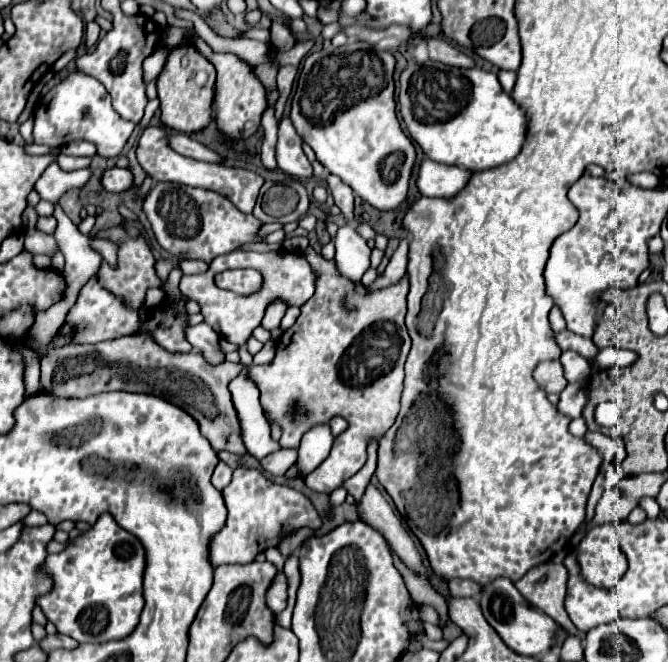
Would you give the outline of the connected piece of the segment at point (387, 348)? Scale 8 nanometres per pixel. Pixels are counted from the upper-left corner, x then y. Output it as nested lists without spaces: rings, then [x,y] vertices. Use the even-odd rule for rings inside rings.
[[[309,246],[305,250],[305,256],[313,266],[313,270],[317,272],[315,296],[311,296],[307,304],[301,306],[301,316],[287,330],[287,346],[279,342],[277,354],[269,364],[249,366],[249,378],[257,382],[257,388],[261,392],[261,406],[267,416],[267,422],[269,424],[277,422],[282,430],[279,444],[283,448],[299,448],[303,434],[309,432],[313,426],[329,424],[329,420],[335,416],[345,418],[348,428],[341,436],[335,438],[331,456],[327,456],[309,476],[305,476],[305,484],[311,490],[331,494],[345,480],[349,480],[361,470],[361,466],[364,466],[367,460],[365,451],[368,446],[367,438],[369,436],[381,438],[391,428],[401,408],[401,388],[405,380],[403,366],[411,348],[411,338],[405,328],[409,282],[407,282],[407,276],[403,276],[399,284],[373,292],[373,290],[367,290],[361,282],[353,282],[347,276],[339,274],[335,260],[323,258],[323,254],[317,252],[315,248]],[[350,451],[352,457],[357,459],[346,459]]]

